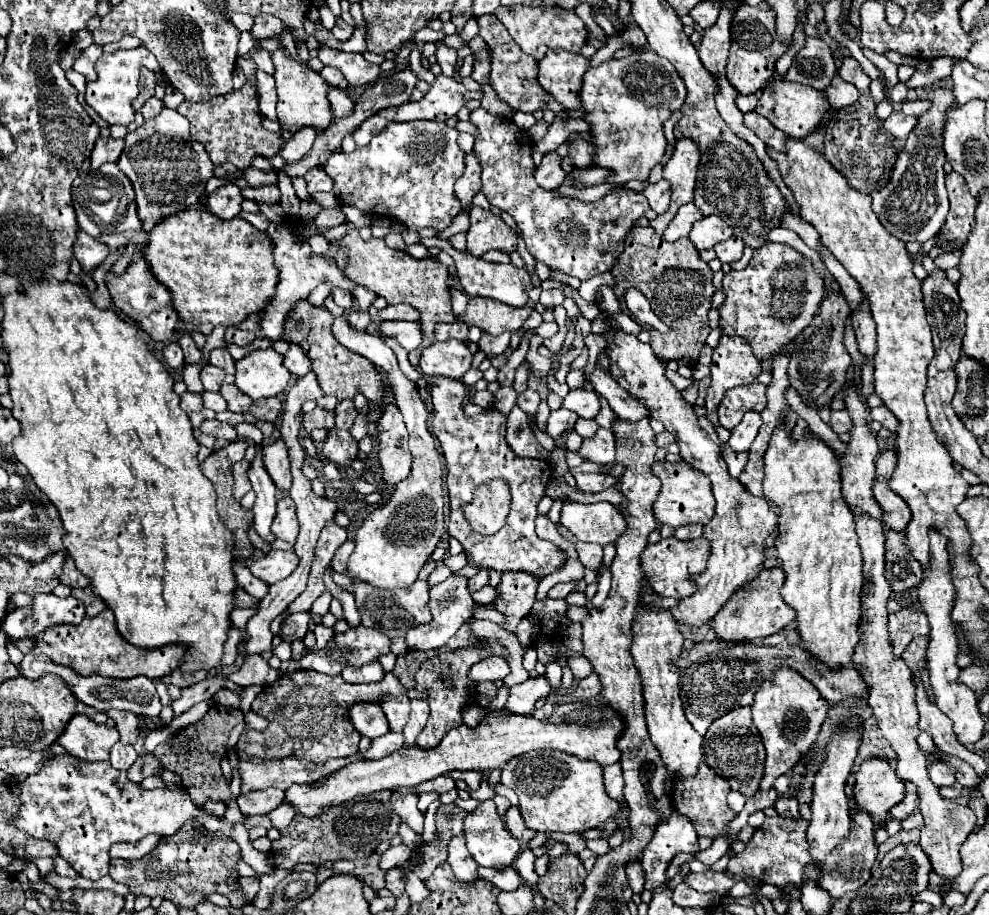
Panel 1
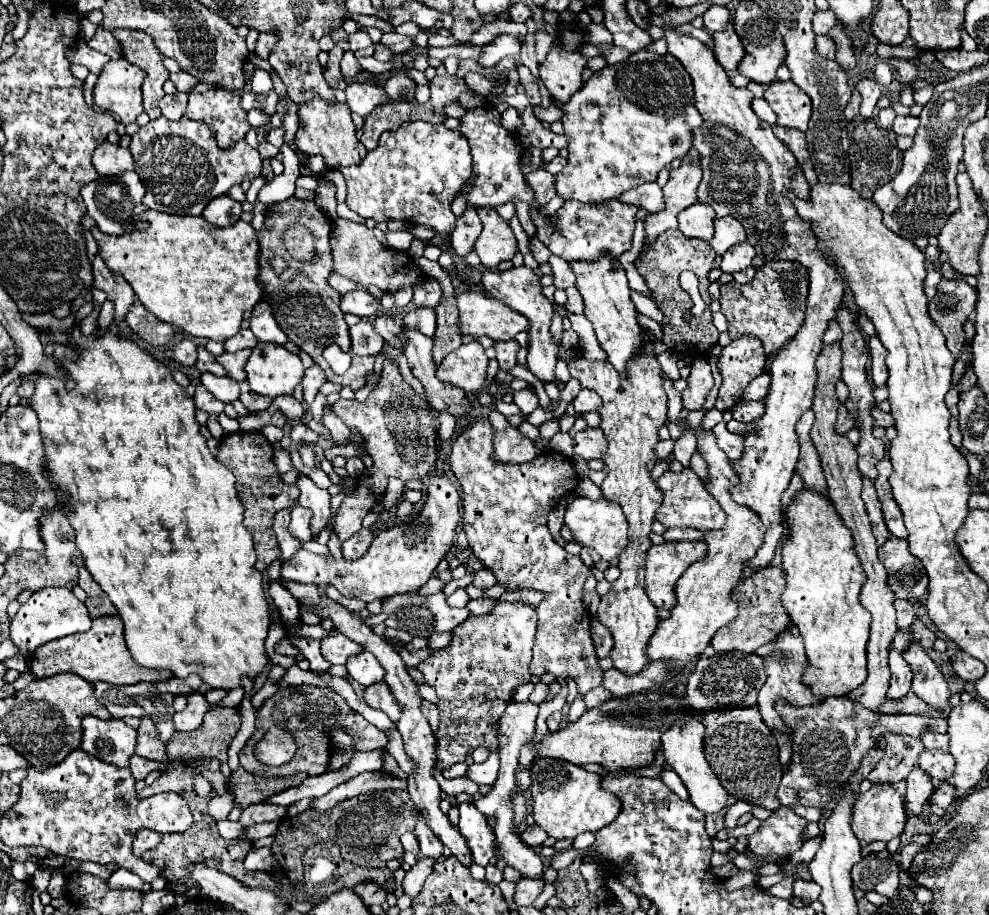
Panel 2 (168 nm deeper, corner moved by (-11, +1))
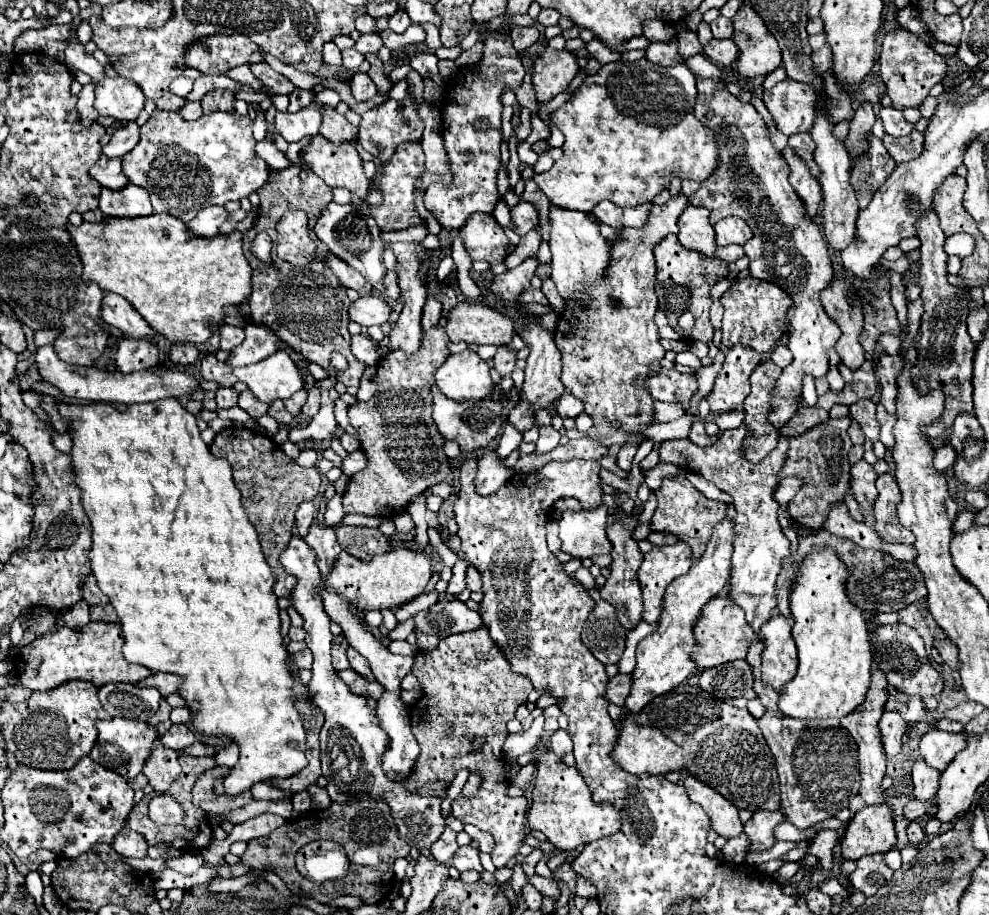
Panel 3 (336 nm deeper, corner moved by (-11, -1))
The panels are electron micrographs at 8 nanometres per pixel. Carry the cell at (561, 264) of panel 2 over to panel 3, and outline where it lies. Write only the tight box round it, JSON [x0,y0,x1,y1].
[534,58,718,212]

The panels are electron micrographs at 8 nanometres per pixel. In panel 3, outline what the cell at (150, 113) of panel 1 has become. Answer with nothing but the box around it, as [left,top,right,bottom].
[180,102,202,120]

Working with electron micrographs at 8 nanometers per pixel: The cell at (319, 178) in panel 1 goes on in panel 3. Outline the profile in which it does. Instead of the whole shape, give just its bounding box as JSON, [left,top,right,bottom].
[314,202,386,290]

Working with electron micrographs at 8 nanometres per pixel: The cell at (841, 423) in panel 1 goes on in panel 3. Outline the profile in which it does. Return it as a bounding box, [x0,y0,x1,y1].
[782,418,852,530]

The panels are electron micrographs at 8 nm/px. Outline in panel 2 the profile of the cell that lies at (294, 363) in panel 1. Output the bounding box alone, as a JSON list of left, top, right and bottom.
[302,364,326,404]

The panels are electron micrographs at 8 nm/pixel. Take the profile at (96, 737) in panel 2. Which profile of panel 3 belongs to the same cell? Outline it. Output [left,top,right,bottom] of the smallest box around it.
[90,718,158,780]

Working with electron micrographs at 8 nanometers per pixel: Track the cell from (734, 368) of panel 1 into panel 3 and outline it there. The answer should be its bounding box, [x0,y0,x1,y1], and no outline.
[706,344,762,414]

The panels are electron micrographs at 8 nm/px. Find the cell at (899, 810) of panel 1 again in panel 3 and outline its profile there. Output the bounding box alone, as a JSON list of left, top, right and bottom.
[912,756,940,800]

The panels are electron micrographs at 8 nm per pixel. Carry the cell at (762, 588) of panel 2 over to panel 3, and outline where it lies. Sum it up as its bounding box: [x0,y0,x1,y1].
[690,596,756,670]

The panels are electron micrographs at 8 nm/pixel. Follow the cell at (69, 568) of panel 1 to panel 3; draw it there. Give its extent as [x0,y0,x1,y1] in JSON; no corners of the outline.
[82,574,108,606]

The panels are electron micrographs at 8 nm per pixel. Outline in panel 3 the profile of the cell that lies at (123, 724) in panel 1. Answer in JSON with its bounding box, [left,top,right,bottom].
[144,740,180,794]

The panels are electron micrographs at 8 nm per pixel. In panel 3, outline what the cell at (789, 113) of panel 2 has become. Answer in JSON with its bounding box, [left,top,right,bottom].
[764,78,814,136]

